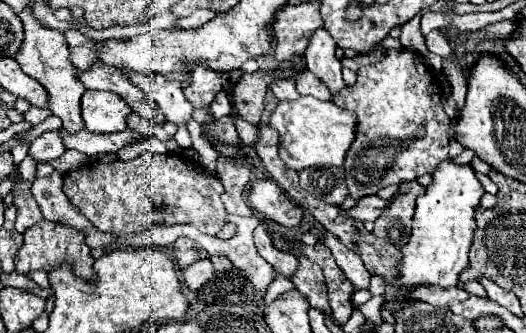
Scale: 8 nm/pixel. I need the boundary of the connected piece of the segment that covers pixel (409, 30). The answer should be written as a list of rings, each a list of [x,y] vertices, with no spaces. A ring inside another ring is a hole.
[[[413,16],[411,22],[407,22],[407,24],[401,26],[401,36],[399,36],[399,40],[401,40],[401,46],[403,46],[403,48],[407,48],[407,50],[411,50],[411,52],[417,52],[417,54],[421,54],[421,56],[425,56],[425,54],[429,52],[427,46],[425,46],[425,36],[421,34],[419,18],[417,18],[417,16]]]

